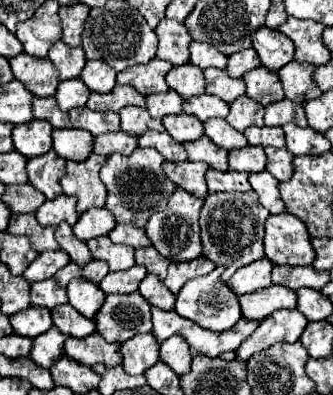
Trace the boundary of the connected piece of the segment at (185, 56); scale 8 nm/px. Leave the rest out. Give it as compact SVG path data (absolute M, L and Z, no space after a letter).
M163 19L157 29L155 29L157 37L159 37L159 49L157 49L157 57L171 61L173 65L185 65L189 63L189 43L191 37L185 29L183 23L171 21L171 19Z

